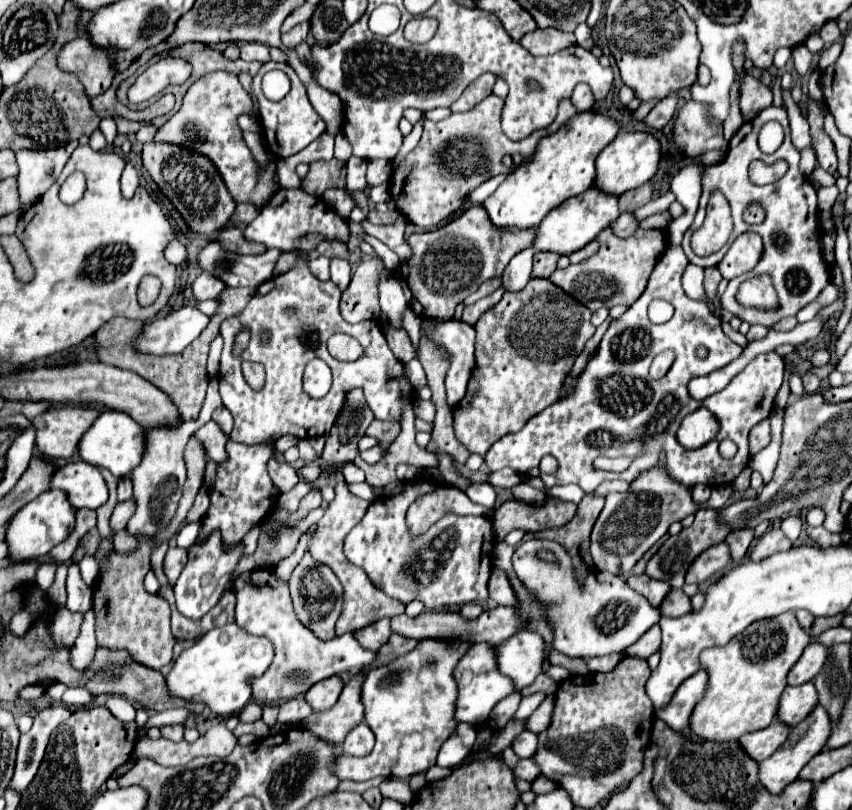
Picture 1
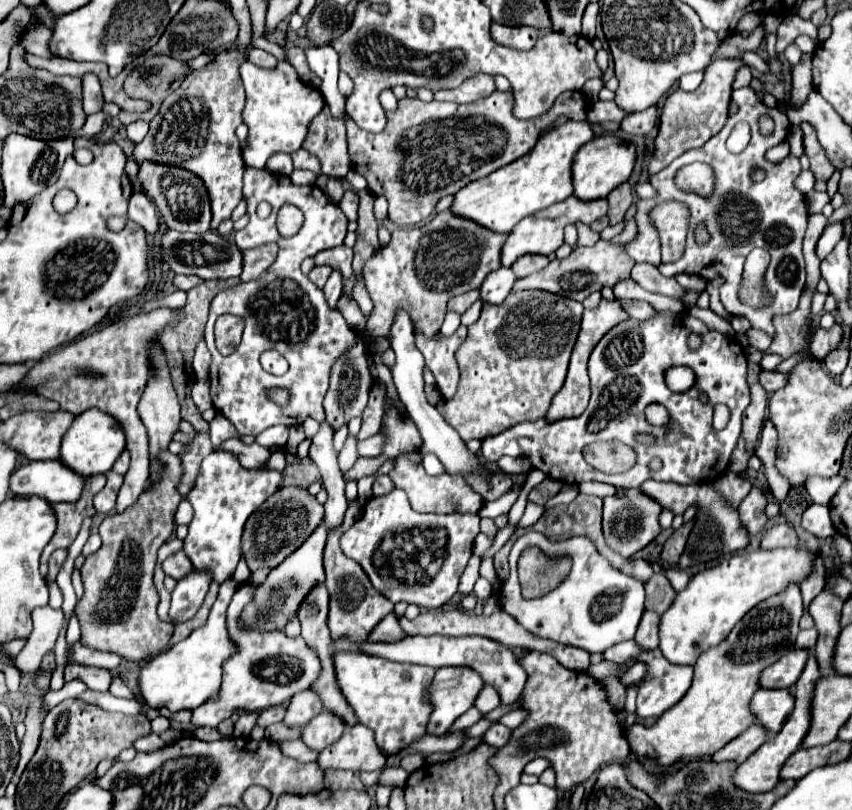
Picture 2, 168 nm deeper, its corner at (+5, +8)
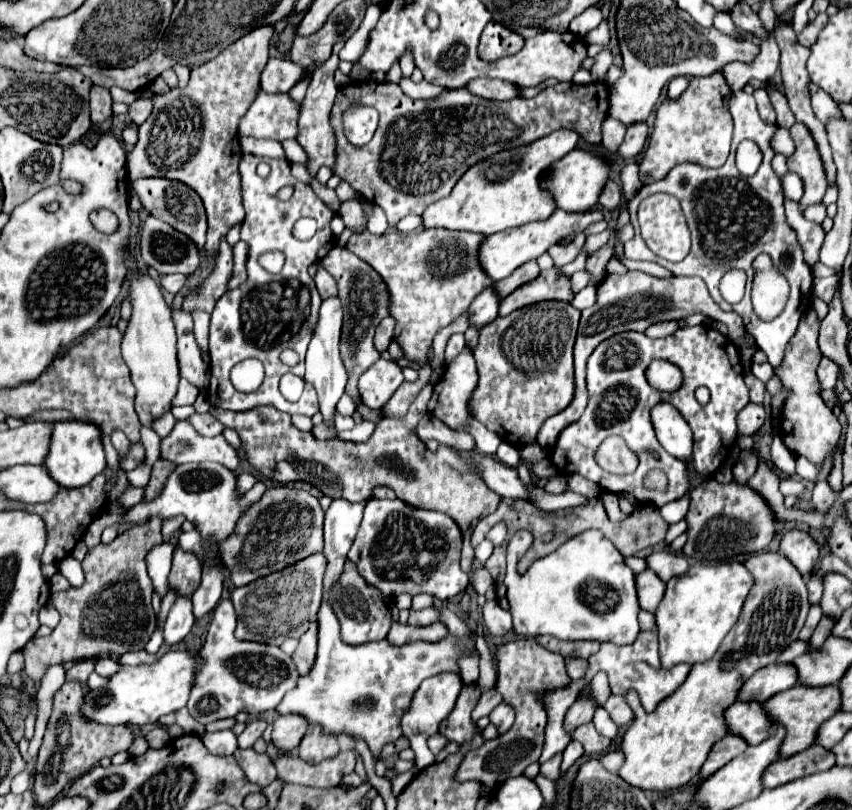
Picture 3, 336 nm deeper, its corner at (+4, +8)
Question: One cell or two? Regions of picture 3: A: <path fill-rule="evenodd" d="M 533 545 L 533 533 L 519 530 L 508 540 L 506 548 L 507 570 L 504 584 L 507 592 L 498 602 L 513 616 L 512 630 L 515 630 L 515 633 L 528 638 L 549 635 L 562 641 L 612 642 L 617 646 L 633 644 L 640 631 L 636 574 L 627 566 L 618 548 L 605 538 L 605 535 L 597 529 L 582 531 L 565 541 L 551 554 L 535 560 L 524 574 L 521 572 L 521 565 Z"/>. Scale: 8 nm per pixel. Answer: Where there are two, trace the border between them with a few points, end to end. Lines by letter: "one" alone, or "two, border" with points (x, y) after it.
A: one

